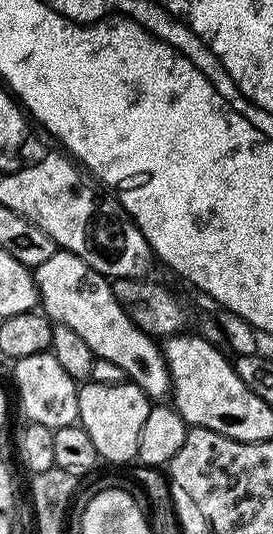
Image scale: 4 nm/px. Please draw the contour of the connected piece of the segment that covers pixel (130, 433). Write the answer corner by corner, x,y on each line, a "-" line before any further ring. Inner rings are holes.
87,381
79,387
77,422
85,429
85,433
89,433
93,449
97,449
99,458
104,464
131,462
134,464
139,457
141,429
145,426
145,417
149,417
152,405
149,396
130,381
113,385

